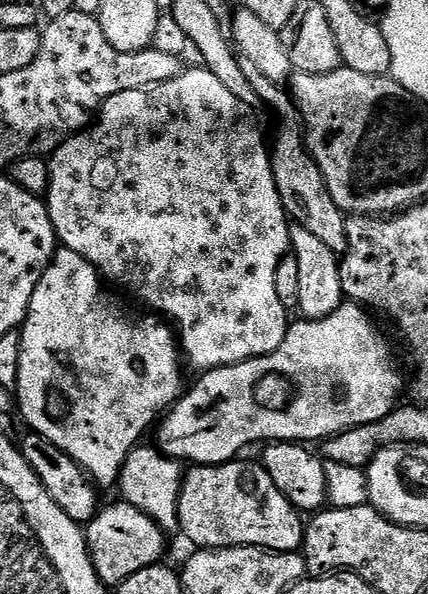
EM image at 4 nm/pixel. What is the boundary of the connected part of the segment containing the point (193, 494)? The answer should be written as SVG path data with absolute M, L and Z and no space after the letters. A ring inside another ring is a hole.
M260 462L216 463L210 467L193 465L184 472L179 493L179 524L180 534L185 534L197 549L214 547L261 547L265 551L296 551L302 550L305 542L305 523L302 512L275 489L271 477L266 473Z

